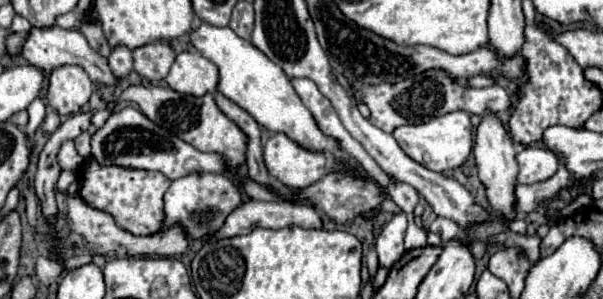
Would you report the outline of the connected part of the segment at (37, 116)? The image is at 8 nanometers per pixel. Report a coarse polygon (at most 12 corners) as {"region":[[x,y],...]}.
{"region":[[36,98],[28,106],[30,122],[24,128],[28,138],[44,120],[44,102]]}

